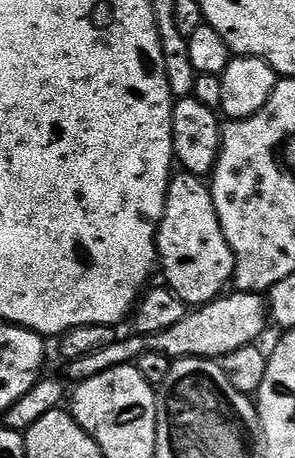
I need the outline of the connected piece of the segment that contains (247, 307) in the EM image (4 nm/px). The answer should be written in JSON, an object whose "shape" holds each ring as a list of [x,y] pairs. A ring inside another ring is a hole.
{"shape":[[[232,293],[224,294],[222,297],[214,299],[212,303],[205,303],[198,309],[188,310],[187,316],[181,321],[177,321],[177,325],[173,325],[169,329],[165,329],[156,335],[141,335],[131,333],[131,336],[121,337],[113,345],[109,345],[109,349],[101,349],[97,353],[89,353],[85,357],[77,357],[70,360],[66,364],[68,380],[82,381],[92,379],[101,373],[105,373],[114,367],[126,367],[134,364],[135,359],[142,357],[146,351],[156,351],[159,355],[168,355],[171,359],[180,359],[186,361],[189,359],[209,359],[212,361],[222,360],[224,355],[229,353],[237,353],[237,349],[245,349],[260,342],[259,338],[263,335],[263,330],[266,329],[267,323],[269,327],[269,303],[262,294],[259,293]]]}

